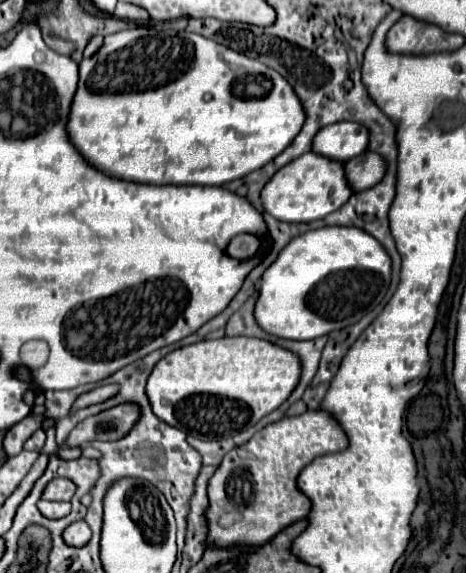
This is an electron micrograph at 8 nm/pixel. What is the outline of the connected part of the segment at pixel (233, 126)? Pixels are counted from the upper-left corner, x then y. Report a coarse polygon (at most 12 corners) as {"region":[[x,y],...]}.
{"region":[[197,33],[79,63],[97,171],[221,187],[301,131],[291,85]]}

